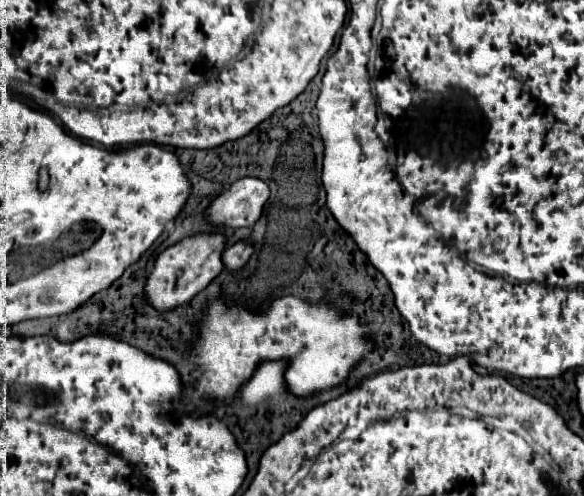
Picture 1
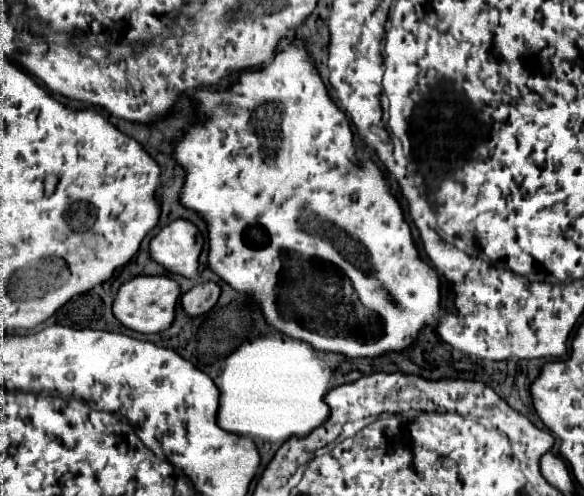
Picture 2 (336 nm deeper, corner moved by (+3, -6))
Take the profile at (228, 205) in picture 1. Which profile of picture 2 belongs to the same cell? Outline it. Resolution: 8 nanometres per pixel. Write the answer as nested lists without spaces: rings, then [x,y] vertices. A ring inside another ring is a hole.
[[[175,220],[151,240],[151,258],[169,272],[195,278],[203,252],[203,238],[199,242],[199,234],[201,232],[193,222]]]

